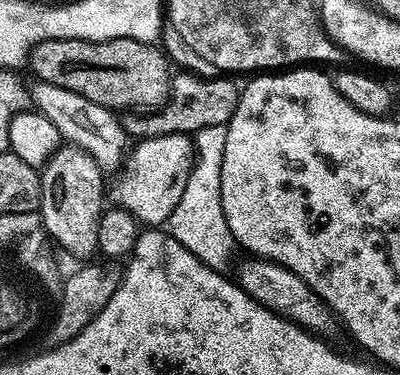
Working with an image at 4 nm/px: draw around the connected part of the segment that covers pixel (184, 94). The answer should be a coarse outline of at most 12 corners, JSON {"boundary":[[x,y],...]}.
{"boundary":[[172,75],[167,103],[124,111],[141,141],[227,125],[241,91],[234,79]]}

